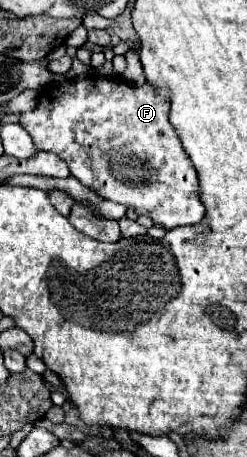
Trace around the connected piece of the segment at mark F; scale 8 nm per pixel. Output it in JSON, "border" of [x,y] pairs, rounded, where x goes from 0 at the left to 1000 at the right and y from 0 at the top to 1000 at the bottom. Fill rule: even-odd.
{"border":[[[377,166],[304,179],[271,175],[239,193],[174,197],[150,236],[85,249],[85,276],[126,293],[158,328],[247,341],[271,354],[287,385],[401,429],[619,477],[628,490],[652,490],[668,503],[814,486],[830,451],[806,433],[806,389],[684,267],[684,197],[619,197],[603,184],[530,188],[490,171],[425,175]]]}

